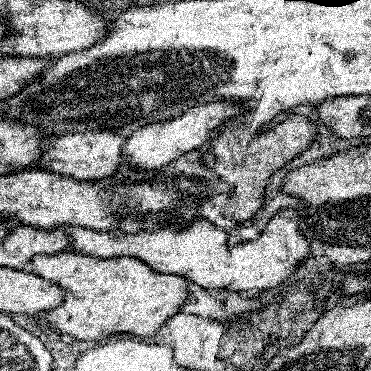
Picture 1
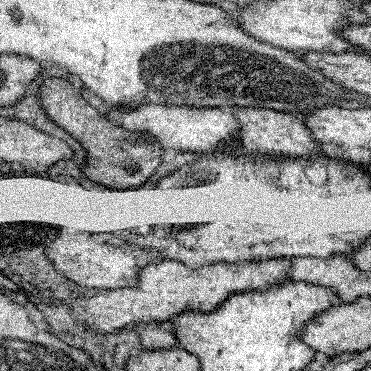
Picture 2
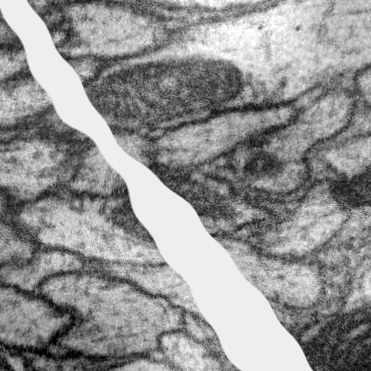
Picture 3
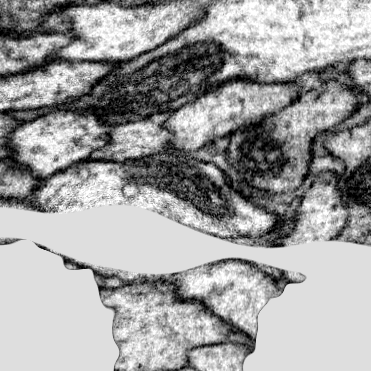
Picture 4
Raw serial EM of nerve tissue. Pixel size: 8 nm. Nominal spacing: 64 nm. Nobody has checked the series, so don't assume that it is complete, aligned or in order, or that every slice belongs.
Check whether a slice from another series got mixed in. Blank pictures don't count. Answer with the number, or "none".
none

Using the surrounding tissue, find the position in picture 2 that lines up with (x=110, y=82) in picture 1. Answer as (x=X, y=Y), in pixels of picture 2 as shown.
(x=263, y=72)

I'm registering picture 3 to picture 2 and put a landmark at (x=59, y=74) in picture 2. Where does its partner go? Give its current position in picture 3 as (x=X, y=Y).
(x=327, y=83)

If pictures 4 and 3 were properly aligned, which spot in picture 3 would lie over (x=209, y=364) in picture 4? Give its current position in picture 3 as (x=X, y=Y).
(x=182, y=351)

